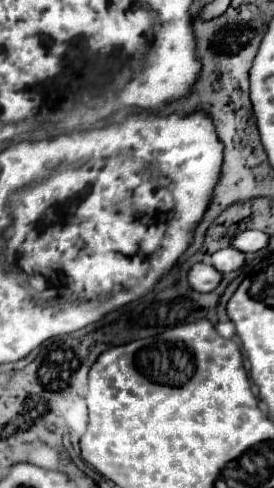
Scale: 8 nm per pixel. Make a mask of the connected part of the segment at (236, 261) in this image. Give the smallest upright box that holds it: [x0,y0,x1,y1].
[211,247,247,273]

